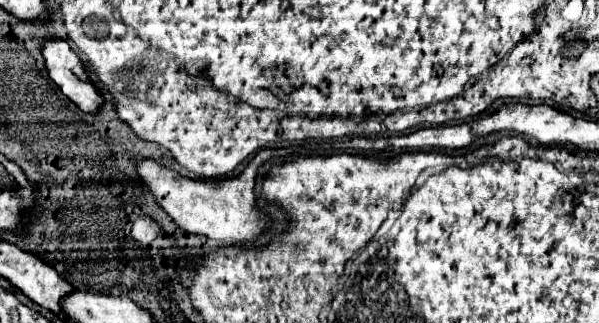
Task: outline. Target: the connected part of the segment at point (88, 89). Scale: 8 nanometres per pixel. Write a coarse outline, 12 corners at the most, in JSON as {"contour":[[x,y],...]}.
{"contour":[[43,41],[53,83],[83,111],[101,95],[67,41]]}

